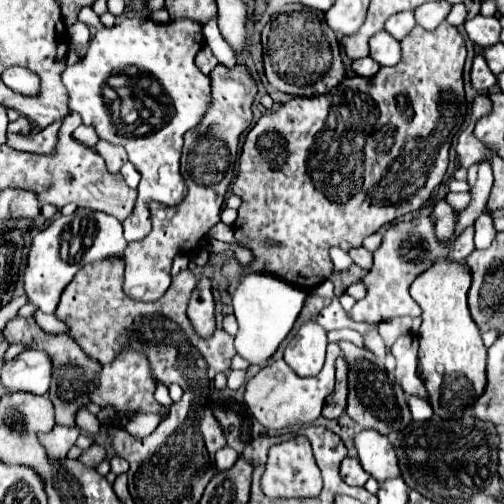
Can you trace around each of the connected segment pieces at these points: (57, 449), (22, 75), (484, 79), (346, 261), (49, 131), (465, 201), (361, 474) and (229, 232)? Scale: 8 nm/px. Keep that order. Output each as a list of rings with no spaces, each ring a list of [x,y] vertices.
[[[55,425],[53,431],[41,435],[41,443],[47,449],[49,457],[65,457],[67,451],[75,445],[79,437],[79,427],[65,427],[65,425]]]
[[[9,67],[1,73],[1,79],[7,87],[19,93],[33,93],[37,89],[37,75],[33,71],[27,71],[23,67]]]
[[[477,55],[473,61],[473,69],[471,69],[471,87],[481,93],[487,93],[489,87],[493,87],[495,83],[497,83],[497,79],[491,73],[491,69],[487,67],[483,55]]]
[[[335,247],[331,249],[331,261],[333,261],[333,273],[345,271],[345,269],[349,269],[353,265],[349,253],[343,251],[343,249],[335,249]]]
[[[57,119],[49,127],[45,127],[41,131],[33,131],[29,137],[7,133],[7,145],[13,149],[37,153],[37,155],[53,155],[57,141],[59,141],[57,133],[59,133],[61,125],[63,125],[63,119]]]
[[[447,193],[447,201],[455,207],[455,209],[465,209],[471,203],[471,195],[469,193]]]
[[[345,457],[341,461],[341,477],[347,485],[365,485],[365,481],[369,479],[369,475],[363,471],[359,461],[351,457]]]
[[[219,223],[219,225],[215,227],[215,231],[211,231],[211,237],[213,237],[213,239],[229,244],[235,243],[233,229],[231,229],[231,227],[227,227],[227,225],[223,225],[223,223]]]

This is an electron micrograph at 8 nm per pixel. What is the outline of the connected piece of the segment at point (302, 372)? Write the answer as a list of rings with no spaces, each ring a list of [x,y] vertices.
[[[307,321],[299,327],[293,347],[285,349],[285,361],[299,377],[317,375],[325,363],[327,331],[315,321]]]

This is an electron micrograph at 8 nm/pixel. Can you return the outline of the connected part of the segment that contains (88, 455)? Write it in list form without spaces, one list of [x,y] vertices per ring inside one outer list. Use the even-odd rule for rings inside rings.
[[[95,443],[93,447],[89,447],[89,449],[81,455],[81,461],[83,461],[87,467],[97,467],[105,457],[107,457],[105,447],[101,447],[101,445]]]

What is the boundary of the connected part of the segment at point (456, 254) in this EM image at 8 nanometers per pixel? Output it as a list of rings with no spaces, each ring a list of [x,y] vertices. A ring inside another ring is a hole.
[[[467,227],[455,241],[451,247],[451,257],[465,261],[471,253],[475,251],[475,243],[473,243],[473,227]]]

